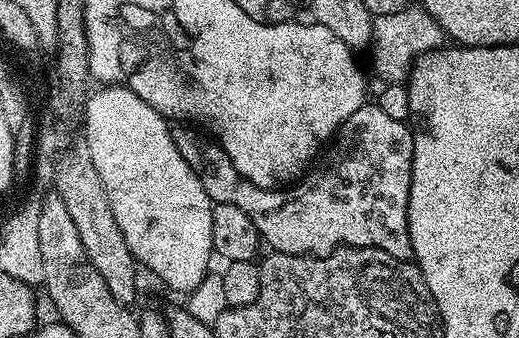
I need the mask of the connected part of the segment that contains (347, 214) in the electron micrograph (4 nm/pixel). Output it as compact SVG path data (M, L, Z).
M367 103L360 107L360 111L348 115L348 119L339 127L313 168L297 183L276 189L261 189L241 177L236 167L232 167L225 151L197 128L178 123L171 128L170 134L172 143L176 143L176 151L180 151L184 163L192 167L210 200L240 207L240 211L244 211L248 219L256 223L259 238L265 244L267 241L273 252L291 253L301 257L327 257L332 250L339 249L342 245L351 245L383 249L388 251L388 255L401 261L413 258L412 239L408 231L408 191L412 183L414 134L407 122L392 119L381 111L378 104Z

